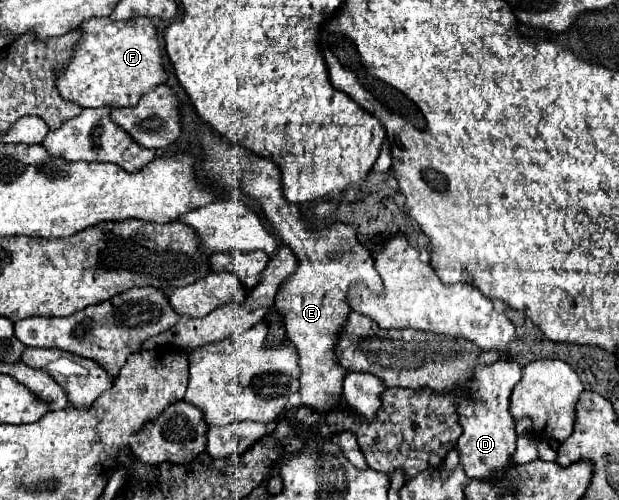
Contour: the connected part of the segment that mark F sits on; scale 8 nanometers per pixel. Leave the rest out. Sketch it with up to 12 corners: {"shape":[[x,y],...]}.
{"shape":[[153,20],[85,22],[57,80],[83,108],[167,82]]}

